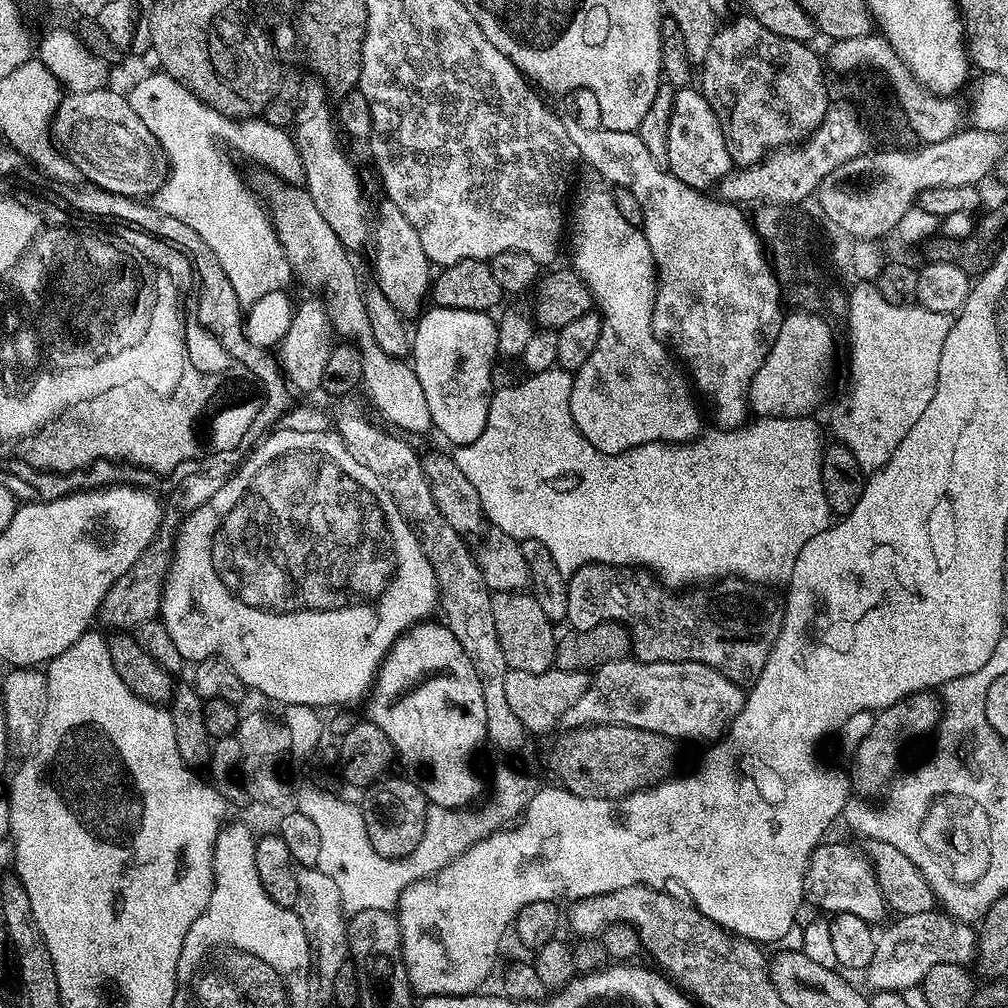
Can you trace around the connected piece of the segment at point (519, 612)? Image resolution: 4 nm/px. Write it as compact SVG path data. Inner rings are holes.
M527 591L497 592L492 597L492 613L494 614L494 630L498 630L498 646L502 646L502 658L506 658L509 669L526 670L526 674L542 674L556 663L556 641L553 621L546 618L542 606Z

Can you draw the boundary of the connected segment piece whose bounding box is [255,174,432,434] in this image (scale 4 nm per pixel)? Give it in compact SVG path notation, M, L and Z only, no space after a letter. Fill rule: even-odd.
M275 174L260 175L264 176L257 178L255 187L272 217L272 225L278 234L278 242L284 247L291 271L295 275L297 272L304 276L306 283L324 288L322 299L335 335L340 338L354 338L356 347L360 349L364 359L362 384L365 389L368 387L368 396L372 399L373 406L389 420L387 423L393 429L401 433L429 431L432 428L430 406L426 402L426 394L422 394L422 382L418 382L415 368L403 359L388 356L374 342L370 318L364 305L364 292L360 288L359 278L356 277L356 268L348 257L351 256L349 249L344 247L338 234L330 230L326 218L318 214L314 198L310 198L303 187L293 186Z

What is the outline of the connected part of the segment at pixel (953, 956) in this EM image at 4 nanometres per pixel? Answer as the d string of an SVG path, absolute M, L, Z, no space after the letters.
M933 910L926 914L910 914L893 919L893 924L883 933L879 933L874 950L874 958L866 969L869 989L878 992L907 993L907 988L915 989L921 980L926 978L928 971L933 966L943 964L967 965L973 961L976 952L976 941L978 939L975 929L965 921L953 920L951 916L940 910Z

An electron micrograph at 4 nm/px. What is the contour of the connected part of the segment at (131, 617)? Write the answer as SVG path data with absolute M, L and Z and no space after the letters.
M159 529L138 562L134 562L134 566L130 566L130 570L126 570L126 574L122 574L122 578L118 578L114 586L110 586L103 604L100 605L99 623L109 624L109 629L112 630L133 630L140 623L159 617L164 585L168 582L168 571L172 568L172 549L175 546L176 542L170 542L169 546L168 542L162 540L162 530Z

